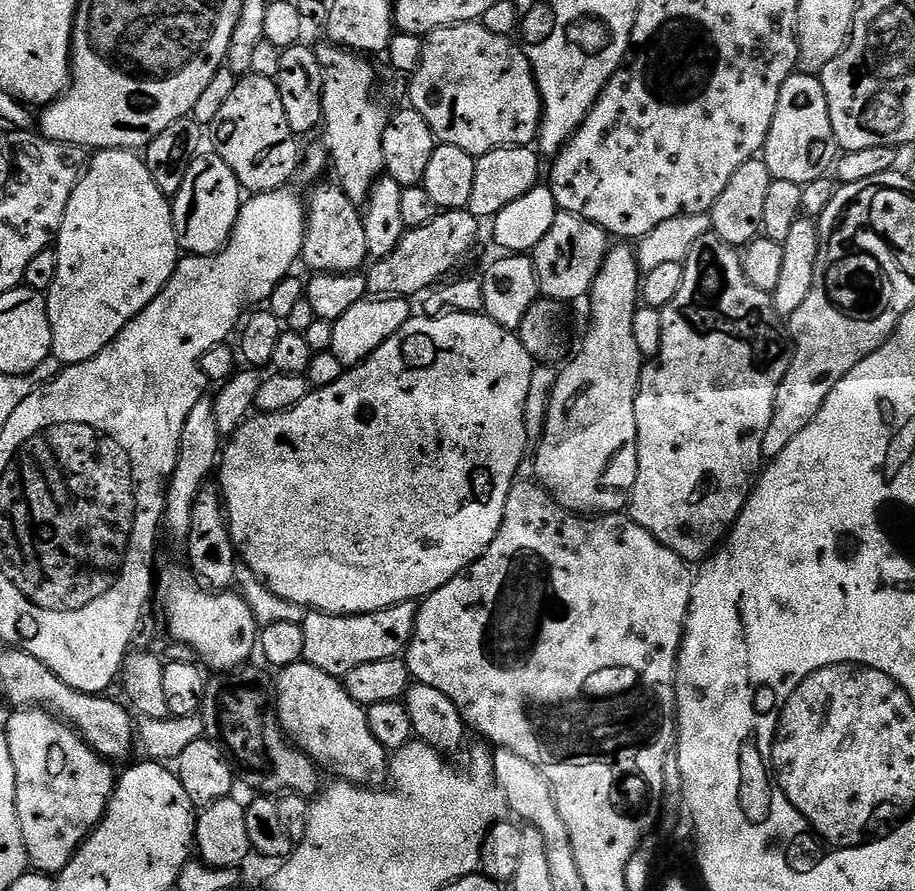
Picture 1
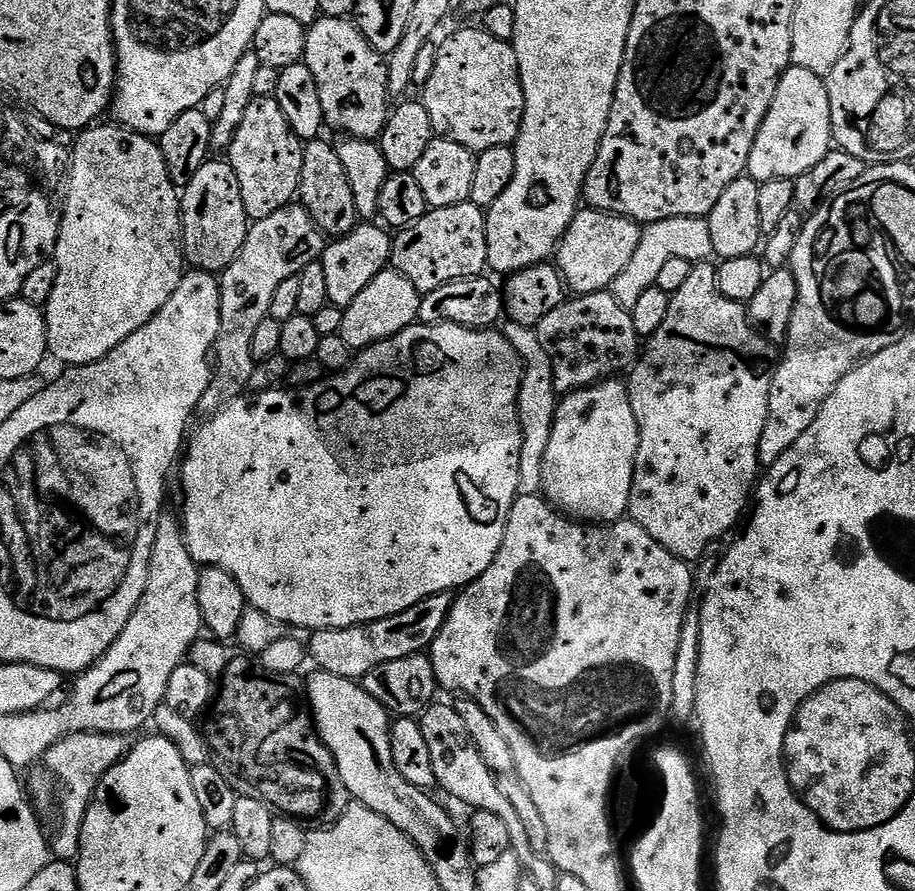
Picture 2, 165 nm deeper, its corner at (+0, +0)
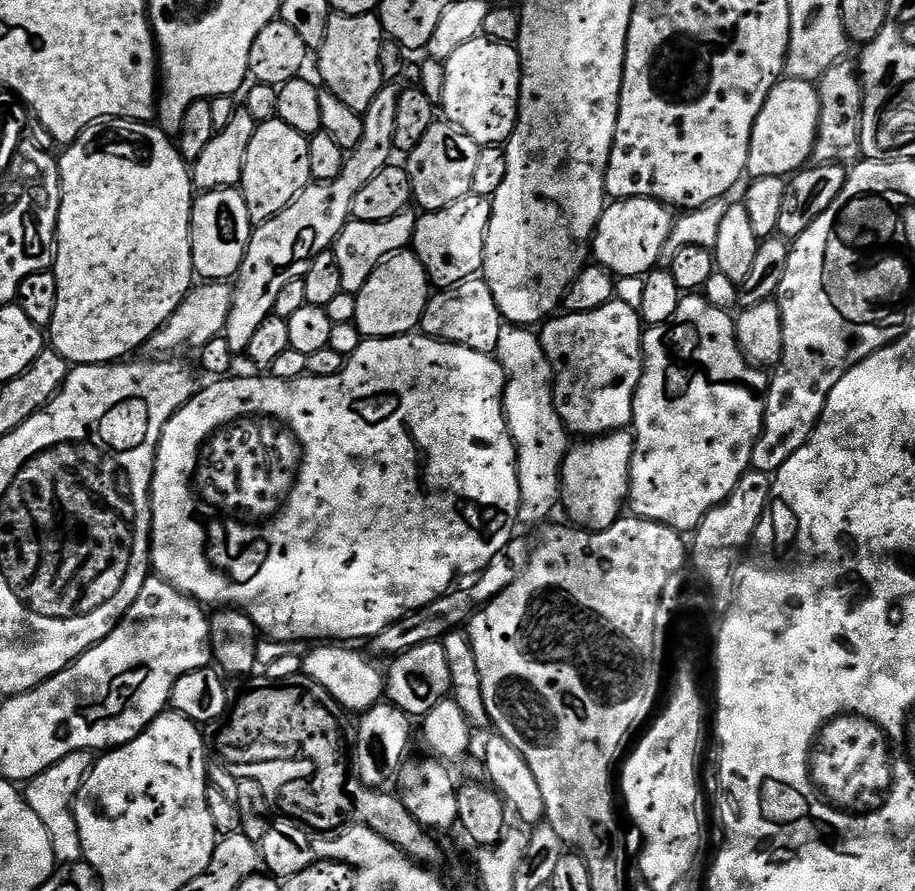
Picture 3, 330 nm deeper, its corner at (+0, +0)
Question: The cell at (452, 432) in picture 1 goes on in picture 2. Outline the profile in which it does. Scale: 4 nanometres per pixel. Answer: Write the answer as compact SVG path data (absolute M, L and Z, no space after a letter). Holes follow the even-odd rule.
M417 322L388 340L363 349L344 371L329 375L326 382L288 392L278 387L271 392L240 396L230 402L230 406L207 417L193 436L191 433L178 468L180 484L184 487L182 527L190 554L197 565L229 572L238 586L242 586L245 601L251 607L270 614L270 618L278 622L291 624L296 630L369 624L402 614L402 610L418 606L418 602L430 598L430 594L463 590L494 562L502 546L508 515L520 490L524 441L524 429L520 426L520 384L524 374L520 355L510 346L503 331Z

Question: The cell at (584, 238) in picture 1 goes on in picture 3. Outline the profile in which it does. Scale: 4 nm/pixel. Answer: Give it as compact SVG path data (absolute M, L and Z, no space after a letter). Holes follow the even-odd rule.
M626 198L625 200L612 200L605 207L600 221L592 234L591 255L595 263L612 273L613 277L622 276L647 276L661 263L660 255L666 246L666 238L670 238L670 230L674 223L673 209L666 204L660 204L657 200L650 198Z

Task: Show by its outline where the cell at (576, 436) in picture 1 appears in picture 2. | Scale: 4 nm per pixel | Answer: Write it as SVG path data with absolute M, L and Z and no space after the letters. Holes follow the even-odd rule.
M620 378L602 380L599 384L567 393L556 406L552 417L550 446L546 446L542 462L543 495L561 513L577 522L599 526L615 524L617 520L625 519L630 502L630 486L636 473L636 455L640 441L638 422L634 418L634 410L628 397L627 383L623 379L620 381Z

